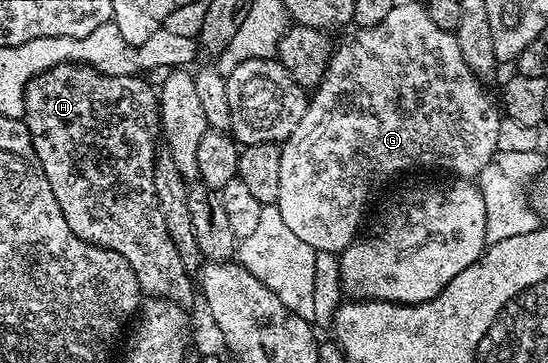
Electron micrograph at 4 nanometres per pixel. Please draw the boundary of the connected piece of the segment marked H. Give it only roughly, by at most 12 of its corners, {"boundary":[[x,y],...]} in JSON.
{"boundary":[[86,64],[27,83],[40,167],[88,243],[186,307],[158,89]]}

